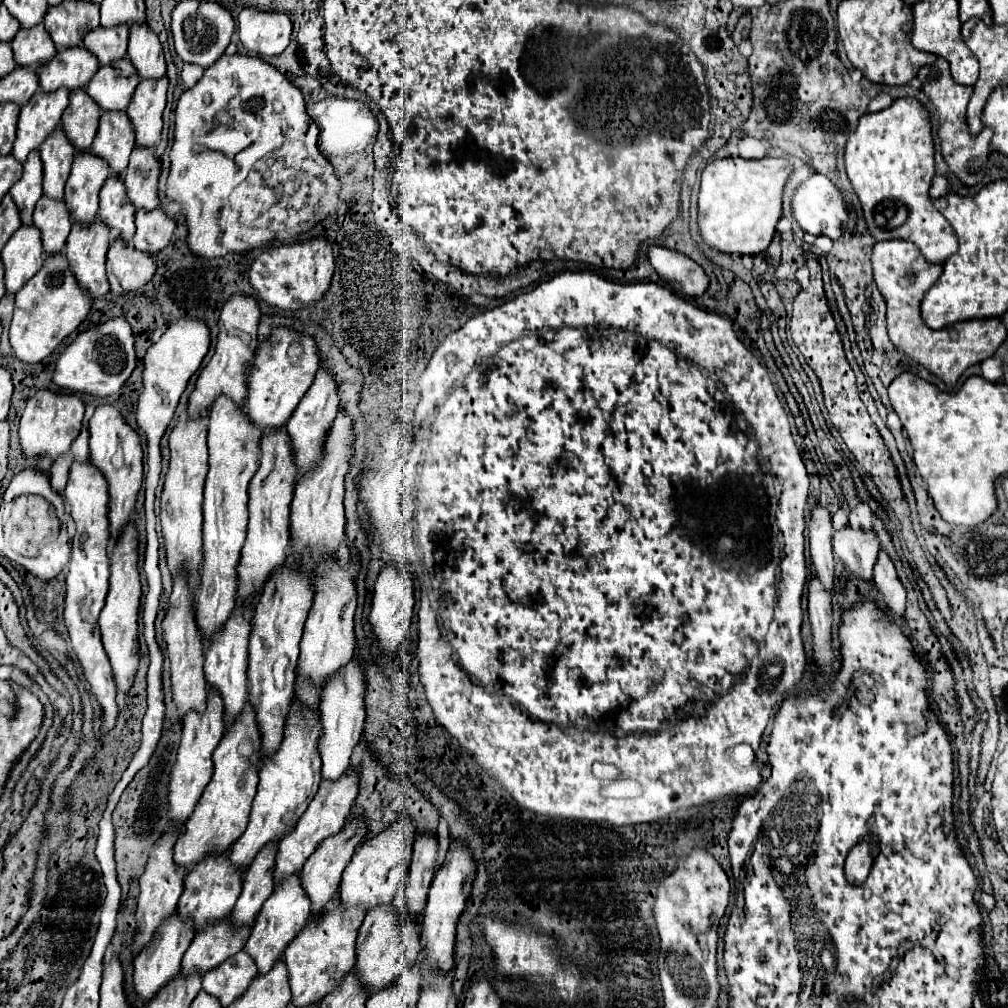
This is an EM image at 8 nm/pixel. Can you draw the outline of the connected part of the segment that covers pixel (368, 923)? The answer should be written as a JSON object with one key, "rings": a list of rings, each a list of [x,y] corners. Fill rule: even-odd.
{"rings":[[[399,890],[389,908],[373,908],[373,912],[367,912],[363,926],[359,928],[355,972],[369,994],[391,986],[407,966],[417,962],[417,956],[421,952],[421,940],[417,940],[417,924],[397,924],[397,916],[401,916],[401,912],[405,912],[405,900],[401,900]]]}

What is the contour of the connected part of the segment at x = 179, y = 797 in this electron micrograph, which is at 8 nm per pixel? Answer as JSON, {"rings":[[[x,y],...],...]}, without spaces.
{"rings":[[[209,688],[207,692],[207,708],[205,712],[187,712],[183,720],[183,740],[179,746],[177,754],[177,764],[171,774],[171,784],[169,784],[169,818],[173,822],[185,824],[187,818],[193,814],[193,808],[197,806],[197,800],[201,798],[201,792],[211,780],[213,774],[213,750],[217,742],[221,740],[225,732],[225,722],[223,722],[223,700],[217,690]]]}

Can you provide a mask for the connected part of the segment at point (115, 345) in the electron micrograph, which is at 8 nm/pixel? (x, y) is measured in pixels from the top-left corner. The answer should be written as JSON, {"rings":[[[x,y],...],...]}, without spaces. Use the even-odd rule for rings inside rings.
{"rings":[[[119,316],[111,318],[103,324],[91,326],[85,332],[79,332],[73,342],[61,352],[57,360],[57,368],[53,374],[53,382],[69,392],[85,392],[91,396],[107,398],[123,386],[123,382],[131,376],[135,368],[135,348],[133,348],[133,334],[129,322]]]}

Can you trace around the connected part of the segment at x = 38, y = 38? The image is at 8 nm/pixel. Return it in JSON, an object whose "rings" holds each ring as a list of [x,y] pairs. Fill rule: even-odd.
{"rings":[[[37,24],[37,28],[21,28],[17,36],[11,40],[11,48],[15,52],[15,62],[19,66],[31,68],[39,68],[41,64],[51,60],[57,52],[43,24]]]}

